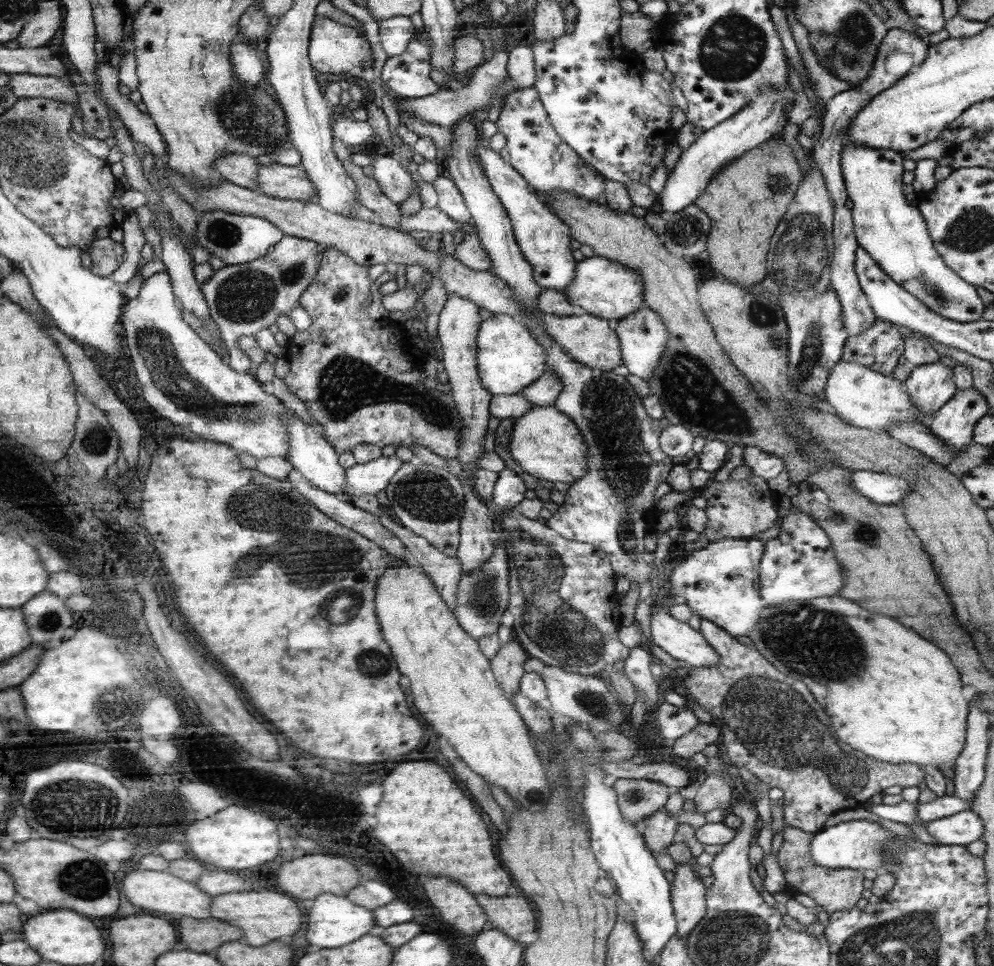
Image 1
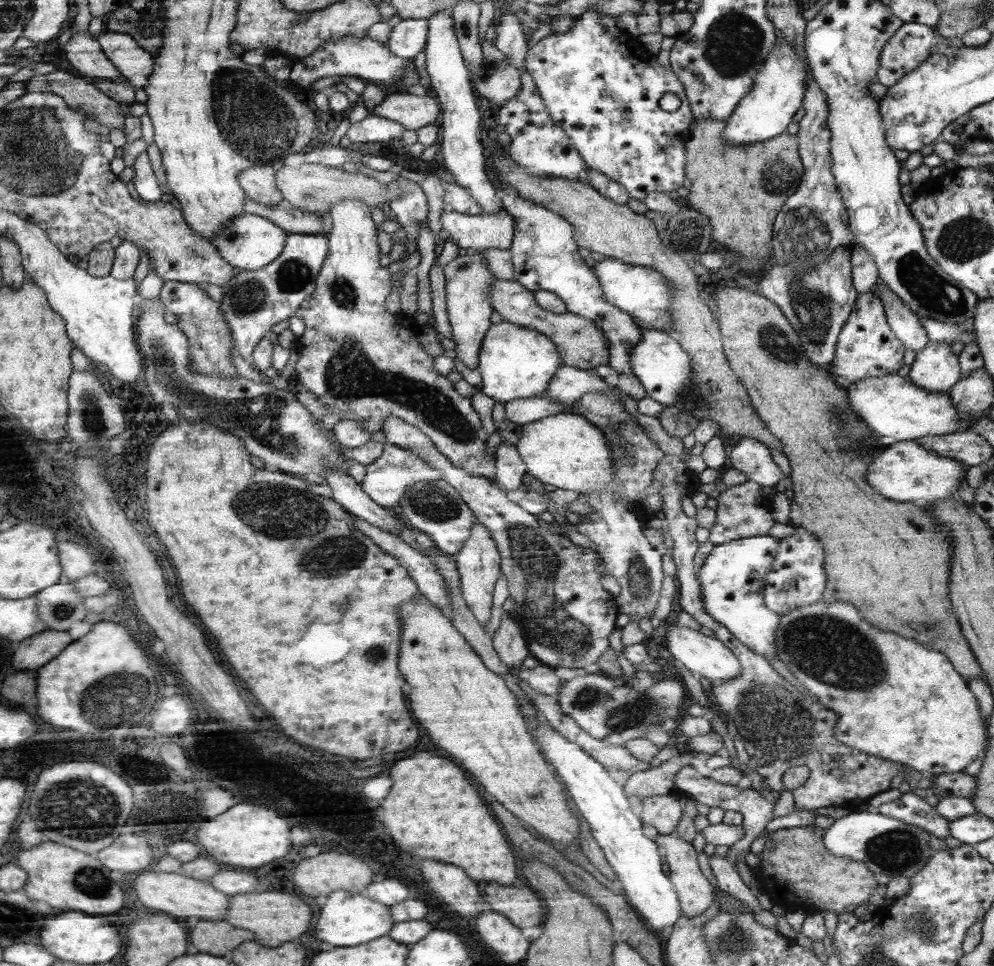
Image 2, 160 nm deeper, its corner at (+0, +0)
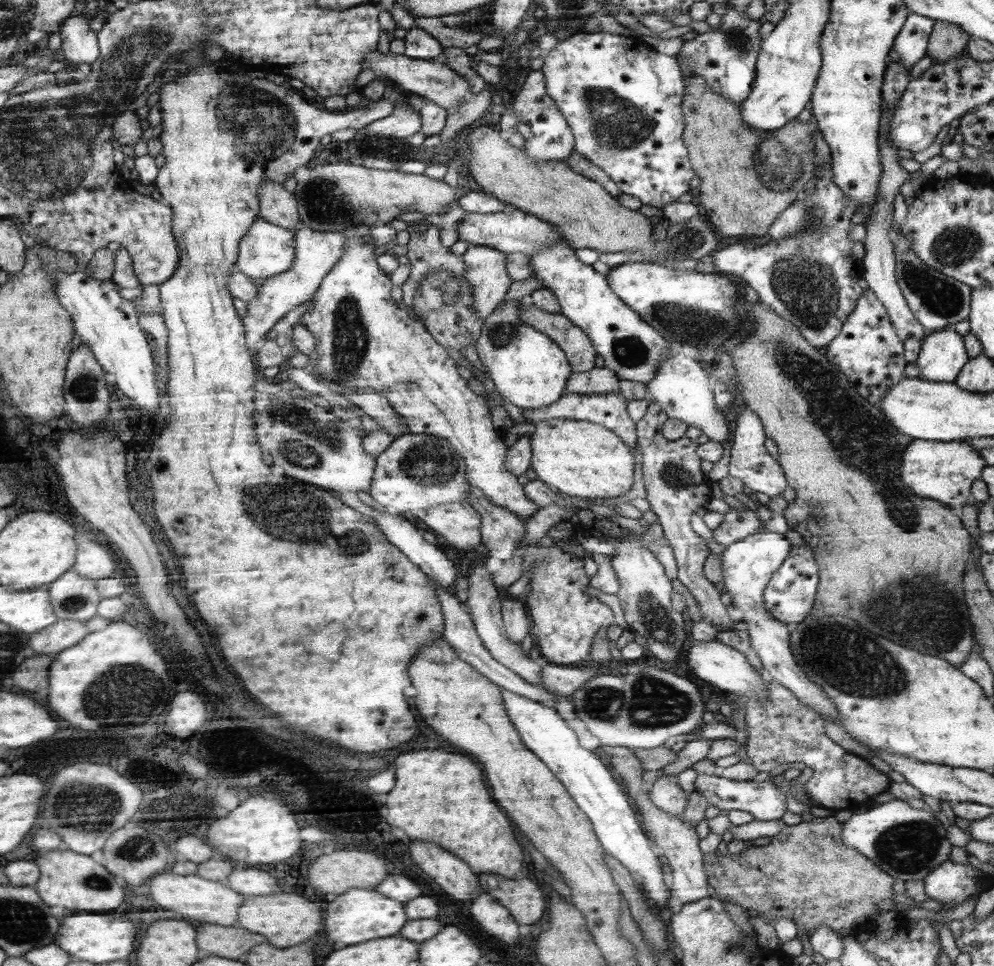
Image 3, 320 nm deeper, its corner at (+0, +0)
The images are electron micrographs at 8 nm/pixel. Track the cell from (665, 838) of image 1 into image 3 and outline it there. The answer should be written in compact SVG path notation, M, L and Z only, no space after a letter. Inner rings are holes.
M658 777L649 796L658 808L676 817L681 817L688 803L688 794L678 785L677 777Z

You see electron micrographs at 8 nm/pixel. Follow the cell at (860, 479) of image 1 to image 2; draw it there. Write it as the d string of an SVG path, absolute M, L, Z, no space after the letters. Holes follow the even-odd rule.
M892 442L870 463L866 480L882 496L896 502L914 503L924 507L937 500L946 500L957 495L961 480L966 479L968 466L947 456L938 456L918 446L918 442Z

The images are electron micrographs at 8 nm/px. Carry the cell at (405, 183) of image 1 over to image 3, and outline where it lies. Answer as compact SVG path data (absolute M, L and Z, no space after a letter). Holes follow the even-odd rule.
M427 222L428 229L419 234L411 234L407 245L410 265L408 280L401 284L403 289L402 301L412 308L413 315L424 319L424 325L432 334L434 341L441 344L445 349L458 350L462 354L462 347L475 344L481 336L483 322L474 314L473 289L469 281L465 279L465 261L461 256L449 251L440 243L440 228L436 224Z

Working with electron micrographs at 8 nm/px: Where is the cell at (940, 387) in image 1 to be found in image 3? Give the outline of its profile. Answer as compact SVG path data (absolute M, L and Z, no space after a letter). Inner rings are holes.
M953 327L938 330L921 341L922 348L914 363L922 380L954 383L969 362L963 337Z

